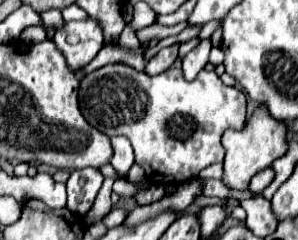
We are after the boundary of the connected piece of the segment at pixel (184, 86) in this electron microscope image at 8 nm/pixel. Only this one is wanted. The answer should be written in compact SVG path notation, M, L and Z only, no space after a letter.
M110 64L110 66L104 66L100 70L94 70L92 74L86 74L82 80L80 80L80 94L78 94L78 100L80 100L80 110L86 118L86 122L90 126L94 126L96 130L100 130L102 134L106 136L126 136L134 148L134 154L136 154L136 164L140 164L144 170L146 170L146 180L150 184L180 184L180 182L186 182L190 178L196 178L198 172L214 162L222 162L224 160L224 148L222 148L222 132L226 128L236 128L240 130L246 122L246 96L244 92L240 92L238 88L230 88L230 86L224 86L224 82L216 76L216 72L206 72L202 70L192 82L188 82L184 76L182 76L182 70L180 68L168 68L166 72L158 74L158 76L148 76L146 72L136 72L134 68L130 66L122 66L122 64Z

